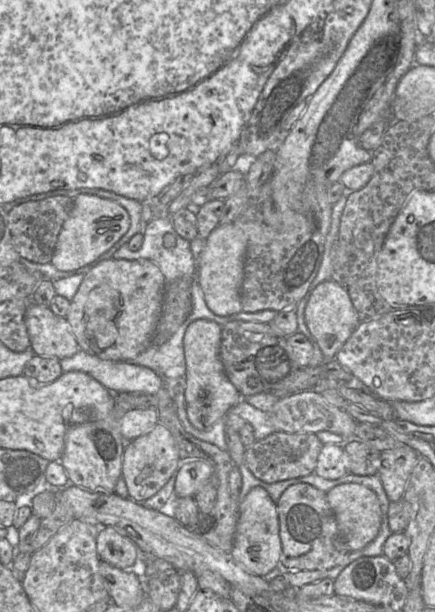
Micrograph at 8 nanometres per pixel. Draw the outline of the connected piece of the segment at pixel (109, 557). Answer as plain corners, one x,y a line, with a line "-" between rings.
101,527
97,536
97,554
119,569
134,569
139,549
132,540
112,527

